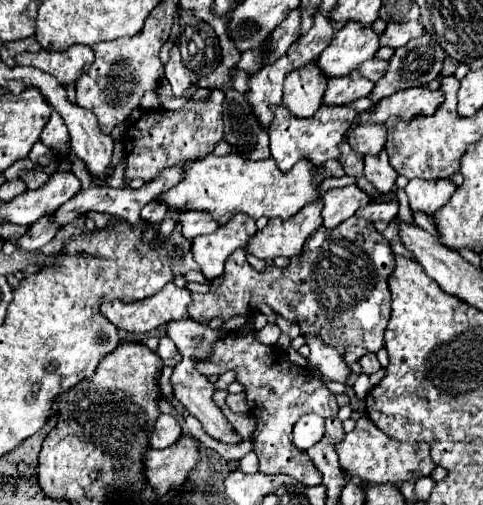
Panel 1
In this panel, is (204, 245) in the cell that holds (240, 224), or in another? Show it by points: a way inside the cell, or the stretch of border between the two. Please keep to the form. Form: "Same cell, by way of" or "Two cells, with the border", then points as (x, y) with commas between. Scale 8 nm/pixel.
Same cell, by way of (203, 252)

